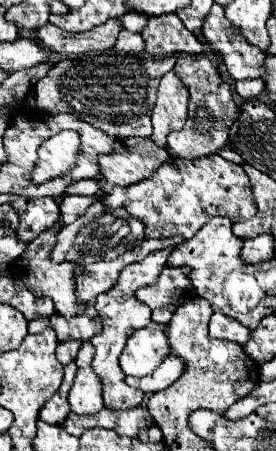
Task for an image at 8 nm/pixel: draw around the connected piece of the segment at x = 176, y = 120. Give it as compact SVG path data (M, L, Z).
M167 72L161 78L157 102L151 114L153 120L153 134L151 140L165 148L167 146L167 134L171 130L179 130L187 122L187 102L189 92L183 86L183 82L175 76L175 72Z

